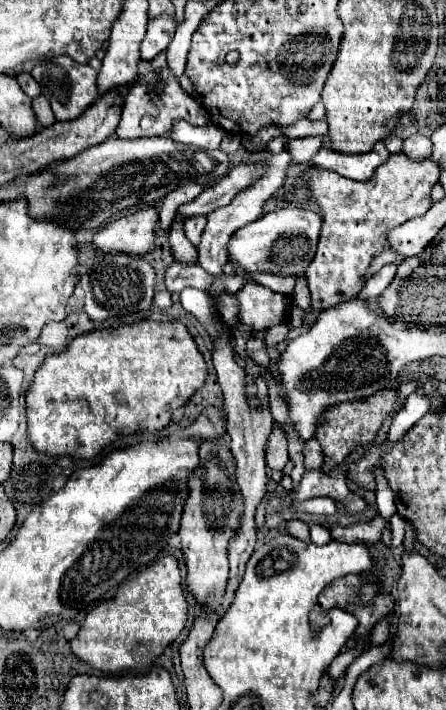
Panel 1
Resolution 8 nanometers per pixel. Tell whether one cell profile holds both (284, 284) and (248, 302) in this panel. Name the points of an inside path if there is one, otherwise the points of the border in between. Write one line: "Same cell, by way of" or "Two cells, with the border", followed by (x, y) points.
Two cells, with the border (256, 283), (266, 286), (267, 288), (273, 289), (275, 292), (280, 292), (281, 294), (284, 294), (287, 297)

